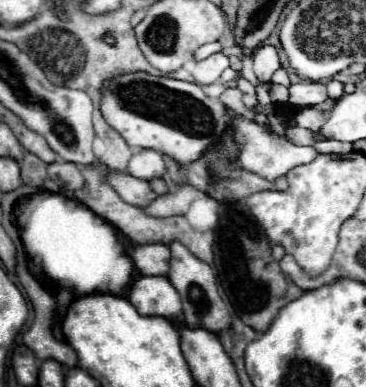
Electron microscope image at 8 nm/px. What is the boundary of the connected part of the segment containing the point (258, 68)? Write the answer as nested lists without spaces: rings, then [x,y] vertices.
[[[263,44],[261,48],[257,48],[257,52],[253,54],[253,70],[261,82],[269,82],[273,72],[279,68],[281,68],[281,62],[275,46]]]

